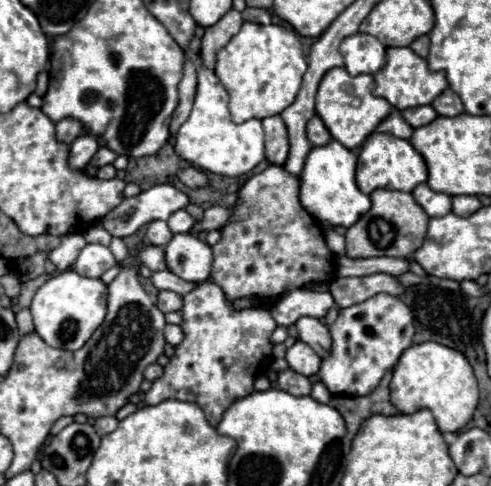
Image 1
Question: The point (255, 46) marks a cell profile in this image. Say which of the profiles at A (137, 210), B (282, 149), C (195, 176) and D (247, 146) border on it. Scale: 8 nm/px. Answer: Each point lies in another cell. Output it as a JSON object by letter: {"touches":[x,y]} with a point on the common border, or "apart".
{"A":"apart","B":{"touches":[269,116]},"C":"apart","D":{"touches":[228,103]}}

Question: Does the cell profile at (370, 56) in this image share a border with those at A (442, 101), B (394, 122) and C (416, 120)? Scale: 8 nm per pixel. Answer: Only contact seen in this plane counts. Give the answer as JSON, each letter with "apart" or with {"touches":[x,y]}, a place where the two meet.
{"A":"apart","B":"apart","C":"apart"}

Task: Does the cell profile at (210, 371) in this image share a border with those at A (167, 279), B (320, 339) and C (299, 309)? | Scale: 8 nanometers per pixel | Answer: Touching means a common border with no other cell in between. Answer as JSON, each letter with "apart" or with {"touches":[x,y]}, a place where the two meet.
{"A":{"touches":[189,290]},"B":"apart","C":{"touches":[273,317]}}

